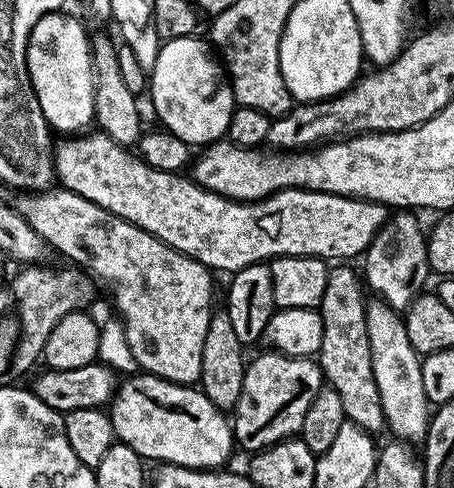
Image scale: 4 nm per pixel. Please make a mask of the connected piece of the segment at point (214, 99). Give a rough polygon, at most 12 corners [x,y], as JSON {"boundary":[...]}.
{"boundary":[[165,41],[148,97],[165,131],[221,141],[234,92],[211,45]]}

